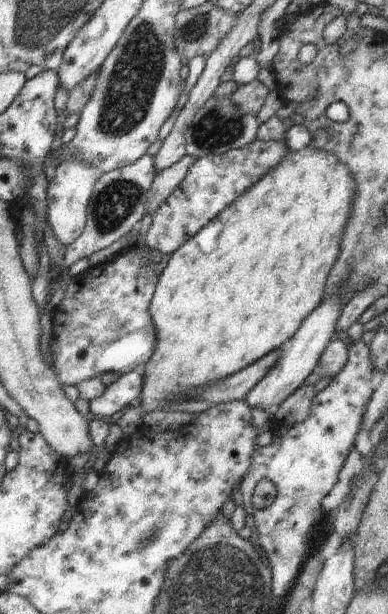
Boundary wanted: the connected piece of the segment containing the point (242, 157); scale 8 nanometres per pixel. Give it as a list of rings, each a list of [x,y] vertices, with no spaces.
[[[256,139],[223,155],[209,154],[197,159],[179,187],[152,214],[153,220],[145,236],[145,246],[149,250],[158,250],[161,255],[176,252],[273,169],[284,158],[287,150],[284,142]]]

